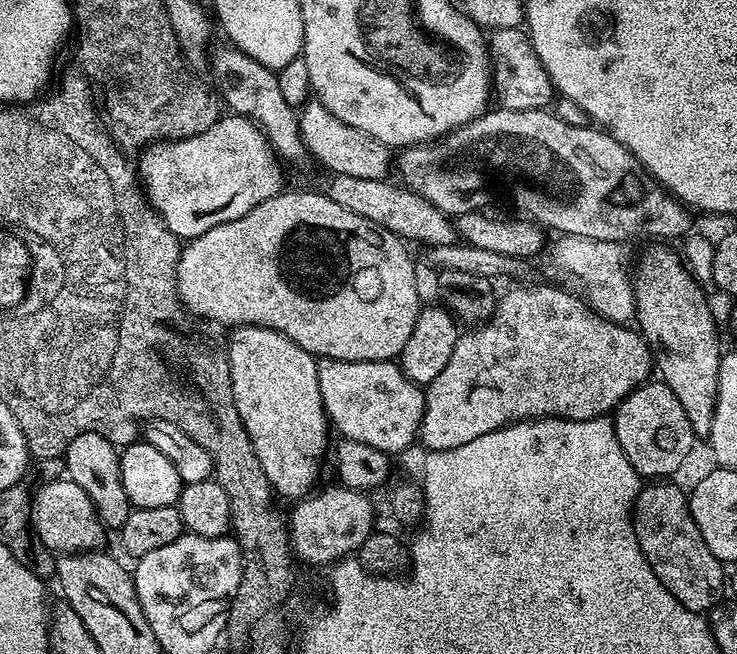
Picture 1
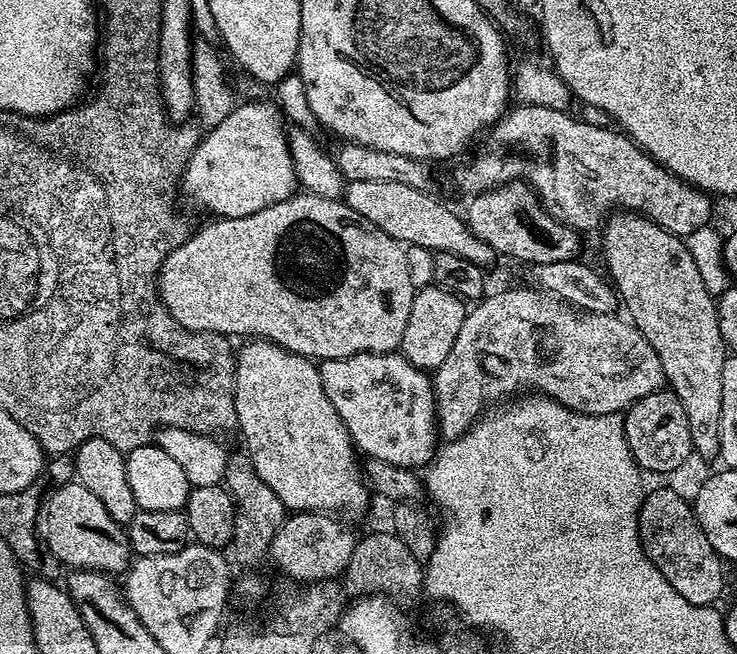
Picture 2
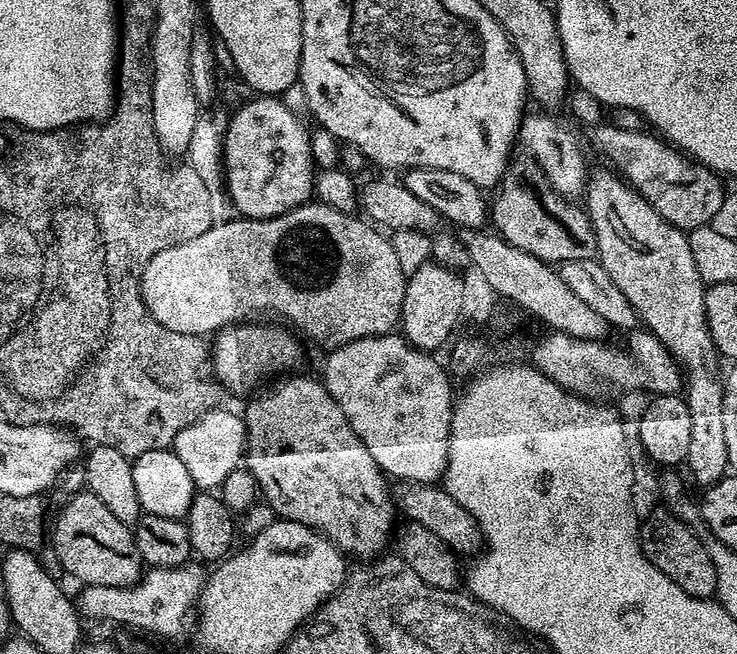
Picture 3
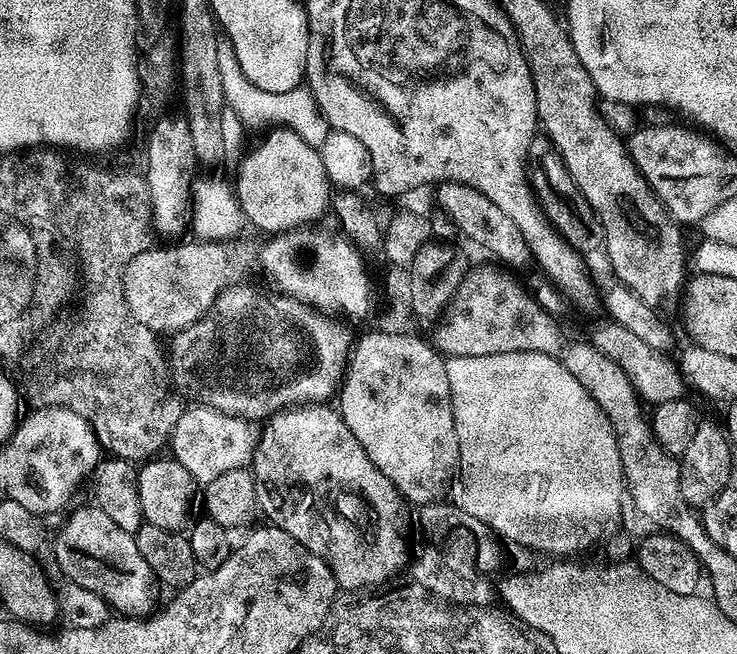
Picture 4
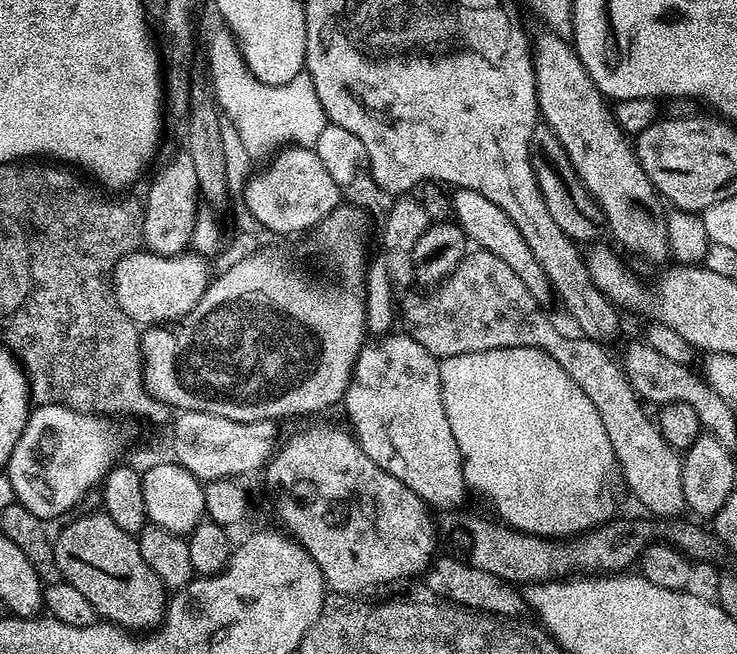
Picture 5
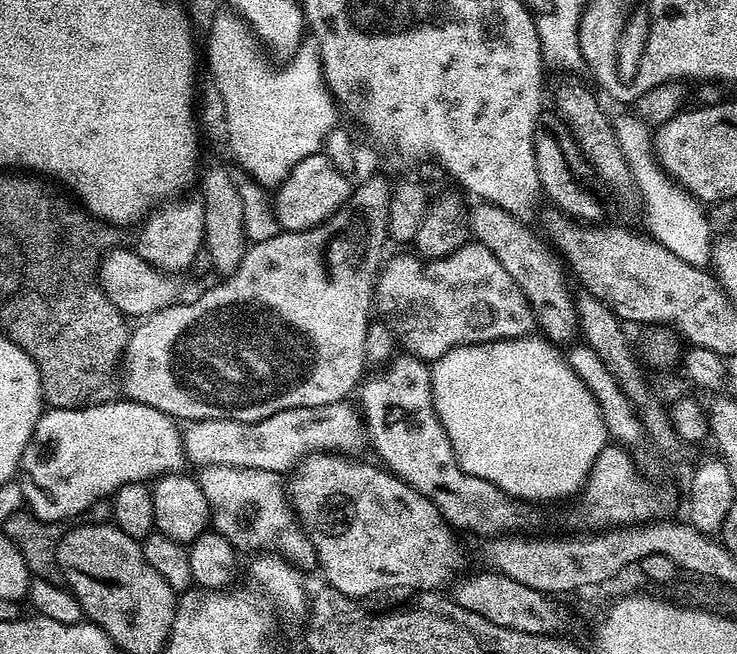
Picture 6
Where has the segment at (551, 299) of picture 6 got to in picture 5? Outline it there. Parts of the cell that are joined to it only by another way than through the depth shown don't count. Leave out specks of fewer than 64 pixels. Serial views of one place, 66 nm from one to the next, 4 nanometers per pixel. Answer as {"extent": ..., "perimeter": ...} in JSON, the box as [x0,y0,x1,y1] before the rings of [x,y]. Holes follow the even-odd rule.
{"extent":[451,188,553,298],"perimeter":[[[462,188],[455,195],[451,197],[454,220],[466,233],[469,241],[477,249],[490,251],[498,258],[502,258],[502,261],[506,262],[519,278],[522,278],[522,283],[526,289],[530,290],[530,294],[537,298],[551,297],[553,295],[552,286],[548,283],[542,266],[538,266],[538,258],[534,258],[530,246],[526,246],[526,238],[522,238],[518,226],[514,226],[514,222],[507,214],[498,210],[498,206],[494,206],[494,202],[490,202],[490,198],[482,198],[482,194],[478,194],[474,190]]]}

